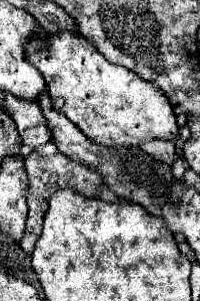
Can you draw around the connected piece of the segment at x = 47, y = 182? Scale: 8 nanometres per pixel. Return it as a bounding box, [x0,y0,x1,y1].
[25,142,103,236]

